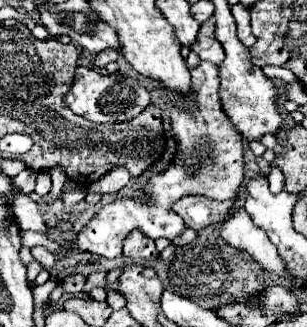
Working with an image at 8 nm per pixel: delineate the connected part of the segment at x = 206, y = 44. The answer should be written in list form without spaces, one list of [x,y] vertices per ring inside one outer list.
[[[212,19],[211,31],[209,31],[209,25],[207,25],[207,21],[205,21],[205,23],[201,25],[199,37],[197,37],[197,41],[191,45],[191,49],[201,57],[201,60],[211,61],[211,63],[219,65],[219,63],[224,60],[225,54],[222,45],[214,36],[214,30],[214,20]]]

